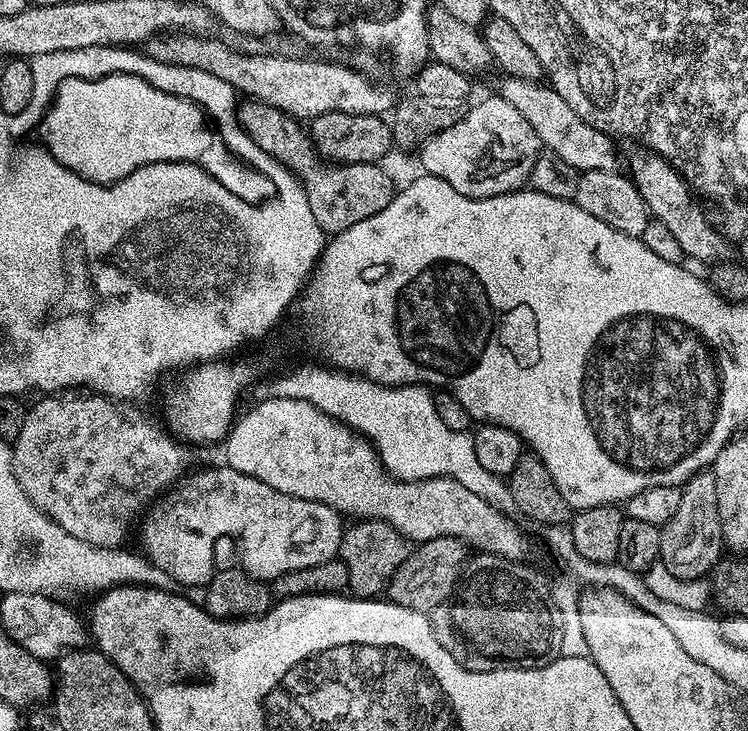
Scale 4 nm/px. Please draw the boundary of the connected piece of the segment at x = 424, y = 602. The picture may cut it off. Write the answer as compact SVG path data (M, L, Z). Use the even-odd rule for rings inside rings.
M447 536L417 543L389 582L386 589L387 599L415 612L431 614L455 590L469 559L469 545L458 538Z

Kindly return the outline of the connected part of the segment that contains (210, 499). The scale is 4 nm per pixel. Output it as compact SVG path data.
M227 466L204 468L201 472L194 472L185 475L179 483L159 497L149 507L139 525L140 536L144 539L143 551L148 559L154 562L154 566L158 566L158 570L166 570L166 574L174 578L176 585L184 587L185 584L188 588L200 589L207 585L217 567L216 543L223 536L229 536L236 543L236 552L240 555L239 567L255 580L265 582L277 580L282 574L290 574L290 570L322 566L322 562L330 562L339 557L346 524L341 513L335 512L330 506L282 494L282 490L274 490L266 486L266 482Z

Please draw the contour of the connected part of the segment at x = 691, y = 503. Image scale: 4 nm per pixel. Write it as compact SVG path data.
M711 471L699 472L680 488L678 510L660 529L662 546L659 563L680 579L698 580L707 577L722 559L724 539L718 518L718 493L714 490Z

